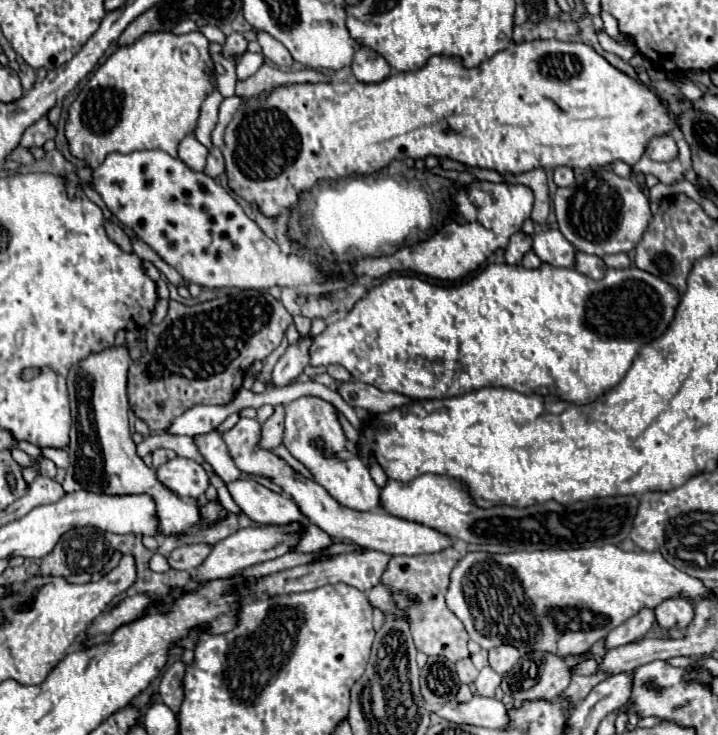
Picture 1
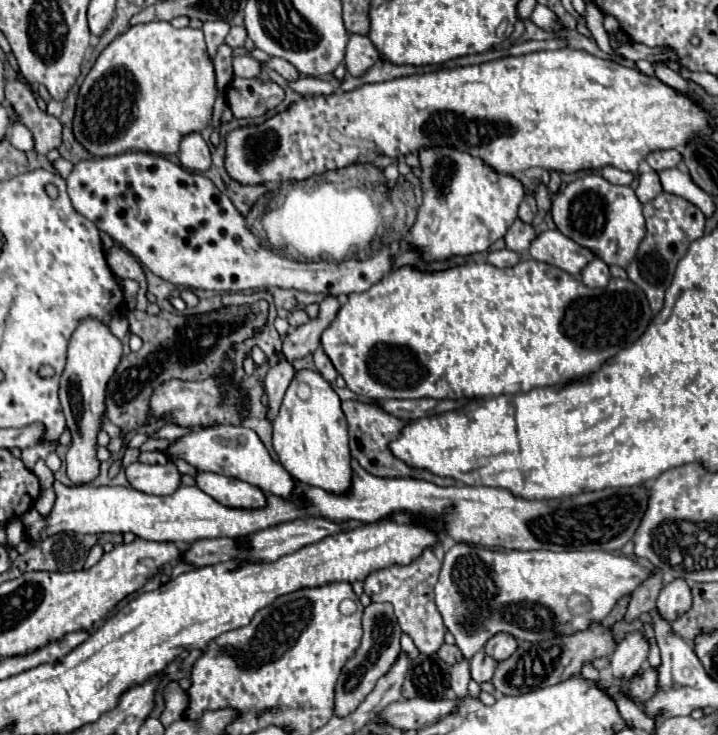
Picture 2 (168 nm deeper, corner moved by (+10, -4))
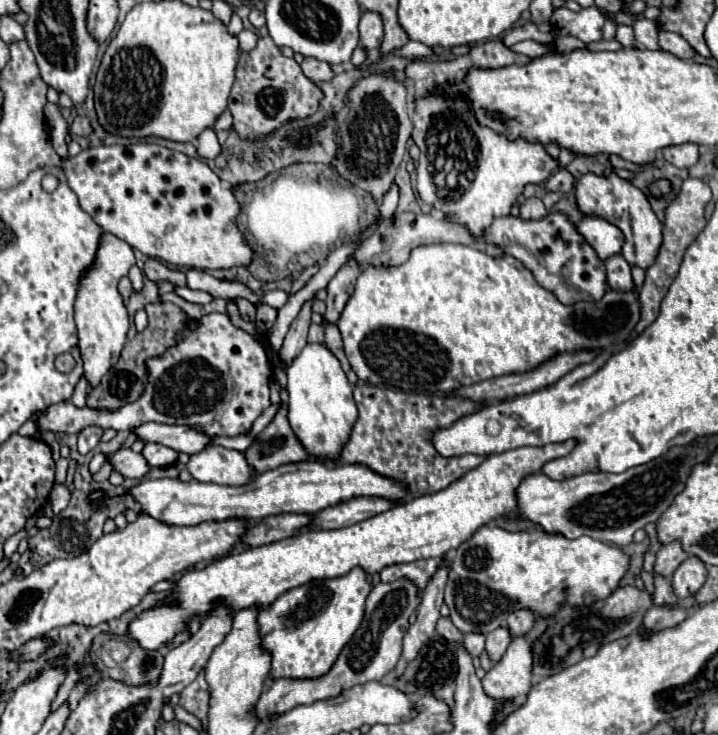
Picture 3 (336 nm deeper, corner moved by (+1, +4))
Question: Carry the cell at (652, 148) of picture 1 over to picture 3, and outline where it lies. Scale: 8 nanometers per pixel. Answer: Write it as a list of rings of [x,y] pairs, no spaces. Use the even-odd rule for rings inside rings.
[[[679,144],[679,146],[667,146],[663,150],[663,156],[667,162],[671,162],[677,168],[689,168],[697,162],[699,152],[697,144]]]

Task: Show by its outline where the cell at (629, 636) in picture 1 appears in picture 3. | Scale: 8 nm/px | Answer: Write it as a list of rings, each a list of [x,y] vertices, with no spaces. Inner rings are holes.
[[[671,542],[657,552],[653,574],[663,574],[663,578],[671,578],[671,574],[677,570],[677,566],[683,560],[687,560],[687,554],[681,550],[681,544]]]

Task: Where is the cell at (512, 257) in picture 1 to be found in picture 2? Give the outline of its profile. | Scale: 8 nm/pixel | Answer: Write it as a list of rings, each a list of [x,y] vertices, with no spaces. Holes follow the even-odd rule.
[[[516,218],[504,236],[506,248],[512,252],[524,252],[530,248],[530,242],[534,240],[534,236],[536,236],[536,232],[534,232],[532,224],[526,224],[520,218]]]

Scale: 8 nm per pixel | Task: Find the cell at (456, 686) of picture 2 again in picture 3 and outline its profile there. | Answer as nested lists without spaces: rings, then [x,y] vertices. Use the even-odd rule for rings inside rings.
[[[465,634],[463,646],[473,658],[479,658],[485,650],[485,636],[483,634]]]

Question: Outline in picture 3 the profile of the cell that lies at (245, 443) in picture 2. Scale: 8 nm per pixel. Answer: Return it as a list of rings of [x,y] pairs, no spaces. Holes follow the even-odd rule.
[[[155,422],[141,424],[135,428],[135,432],[143,442],[157,442],[185,454],[197,454],[199,450],[205,450],[213,440],[213,436],[203,434],[191,426],[167,426]]]

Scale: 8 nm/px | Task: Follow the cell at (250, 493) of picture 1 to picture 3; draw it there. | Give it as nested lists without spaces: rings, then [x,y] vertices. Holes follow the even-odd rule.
[[[209,446],[203,452],[193,454],[185,468],[199,482],[223,486],[245,486],[251,478],[255,478],[255,470],[247,462],[245,454],[223,446]]]

